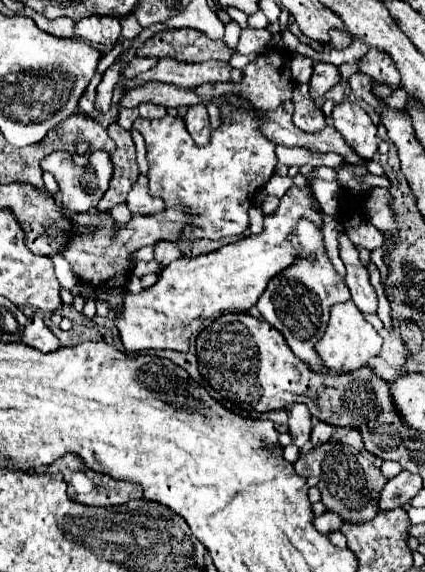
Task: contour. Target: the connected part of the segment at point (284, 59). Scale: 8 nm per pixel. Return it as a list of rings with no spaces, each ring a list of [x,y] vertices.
[[[269,48],[269,50],[261,52],[253,62],[249,62],[241,72],[243,72],[243,78],[239,82],[203,84],[203,86],[195,88],[195,92],[197,92],[197,96],[207,98],[207,100],[213,100],[223,94],[241,96],[241,98],[249,100],[259,110],[275,110],[277,106],[281,106],[285,100],[291,98],[291,92],[295,86],[293,76],[291,76],[291,52],[281,50],[281,48]]]

